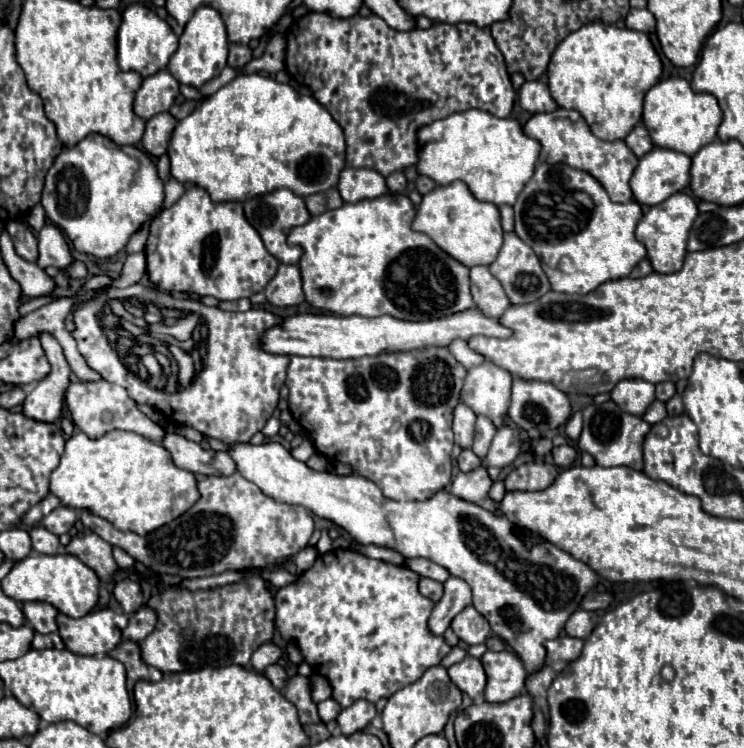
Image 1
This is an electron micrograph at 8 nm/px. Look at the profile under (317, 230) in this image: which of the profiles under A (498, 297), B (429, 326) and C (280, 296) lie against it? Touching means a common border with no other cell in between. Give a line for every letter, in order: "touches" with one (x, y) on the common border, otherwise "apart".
A: touches (470, 288)
B: touches (393, 316)
C: touches (301, 281)

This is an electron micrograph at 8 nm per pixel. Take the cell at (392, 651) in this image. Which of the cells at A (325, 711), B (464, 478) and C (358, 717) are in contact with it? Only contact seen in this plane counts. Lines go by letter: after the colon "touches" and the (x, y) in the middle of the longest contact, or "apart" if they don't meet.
A: touches (337, 701)
B: apart
C: touches (359, 699)

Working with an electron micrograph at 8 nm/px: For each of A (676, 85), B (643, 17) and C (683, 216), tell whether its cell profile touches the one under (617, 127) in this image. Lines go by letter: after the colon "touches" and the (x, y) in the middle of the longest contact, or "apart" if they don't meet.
A: touches (643, 98)
B: touches (635, 29)
C: apart

